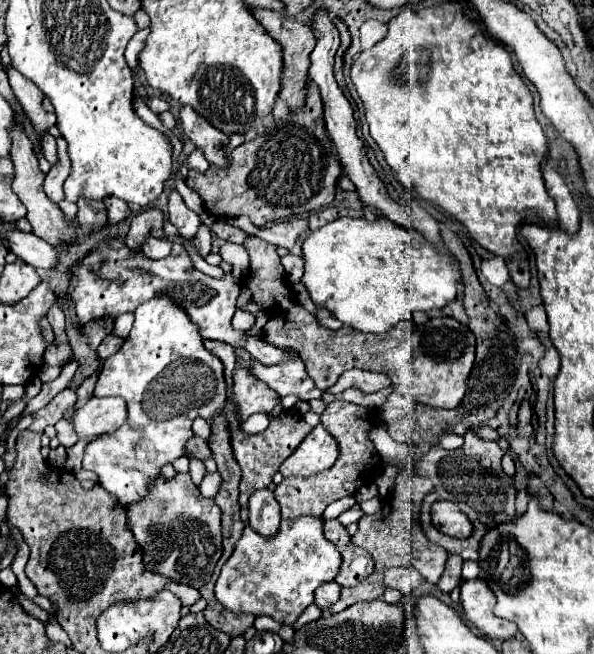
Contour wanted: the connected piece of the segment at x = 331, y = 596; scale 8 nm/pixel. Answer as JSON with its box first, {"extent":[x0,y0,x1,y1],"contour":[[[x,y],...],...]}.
{"extent":[314,581,342,613],"contour":[[[334,581],[324,583],[324,587],[318,587],[316,593],[314,593],[314,603],[318,605],[318,609],[326,613],[326,609],[340,599],[340,589],[342,587],[338,583],[334,583]]]}

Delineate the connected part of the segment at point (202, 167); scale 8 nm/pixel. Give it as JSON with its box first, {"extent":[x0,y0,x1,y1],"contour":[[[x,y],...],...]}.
{"extent":[188,149,210,171],"contour":[[[194,149],[188,157],[188,163],[190,163],[190,169],[196,169],[196,171],[206,171],[210,167],[210,163],[206,161],[204,153],[200,149]]]}

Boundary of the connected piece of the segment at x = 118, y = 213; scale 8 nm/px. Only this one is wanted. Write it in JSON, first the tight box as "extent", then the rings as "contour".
{"extent":[108,197,130,223],"contour":[[[110,197],[110,207],[108,207],[108,219],[110,223],[118,223],[130,217],[130,209],[126,205],[126,201],[118,199],[118,197]]]}

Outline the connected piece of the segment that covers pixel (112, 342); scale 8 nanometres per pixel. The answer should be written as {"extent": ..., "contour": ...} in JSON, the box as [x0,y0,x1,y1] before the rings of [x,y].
{"extent":[98,335,122,359],"contour":[[[106,335],[104,341],[102,341],[100,347],[98,347],[98,355],[100,355],[100,359],[108,359],[108,357],[112,357],[120,347],[122,347],[122,339],[120,339],[120,337],[116,337],[116,335]]]}

